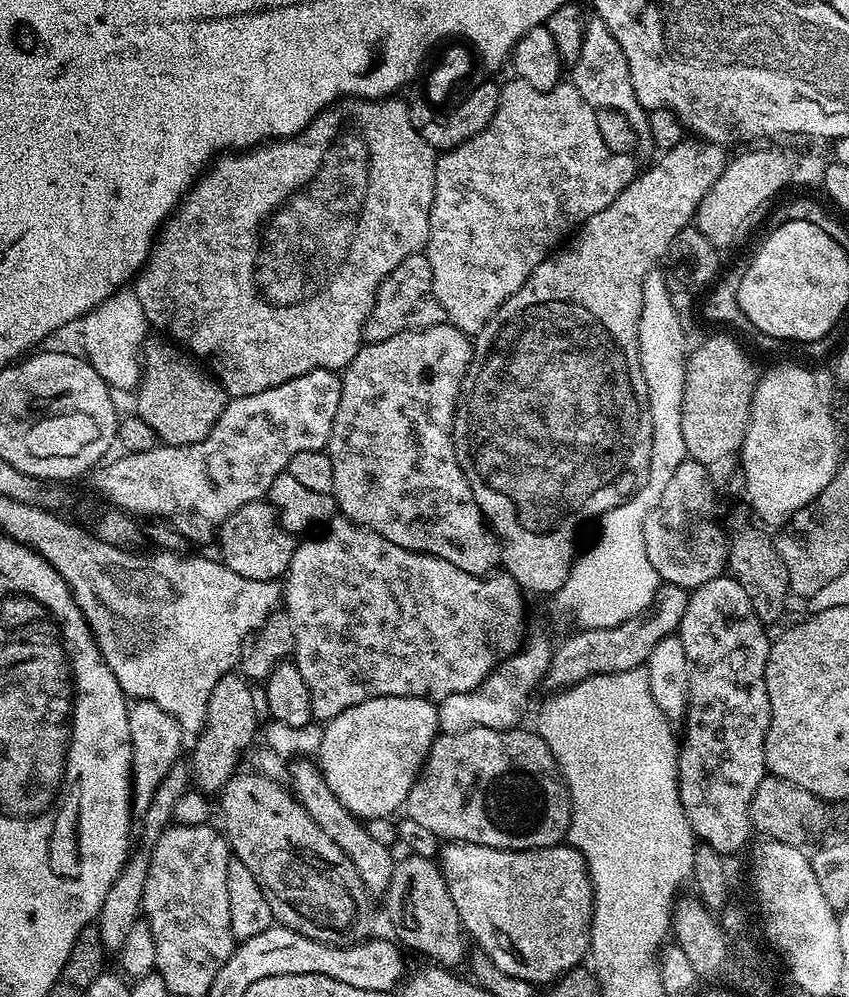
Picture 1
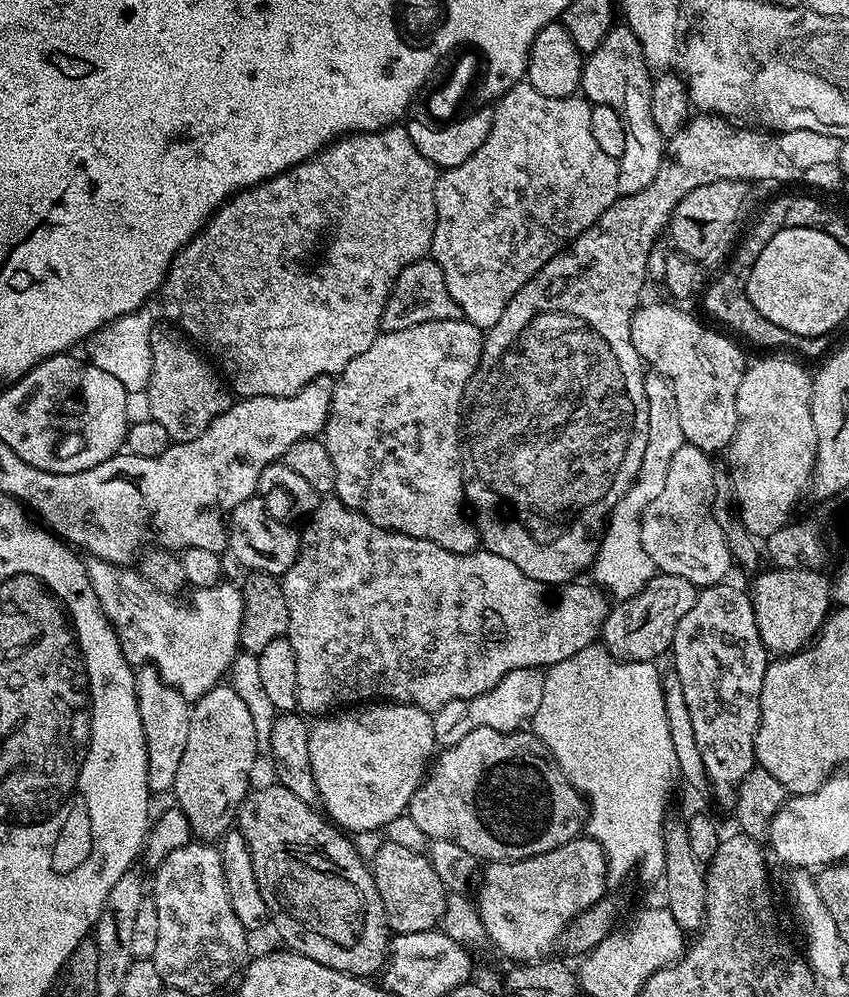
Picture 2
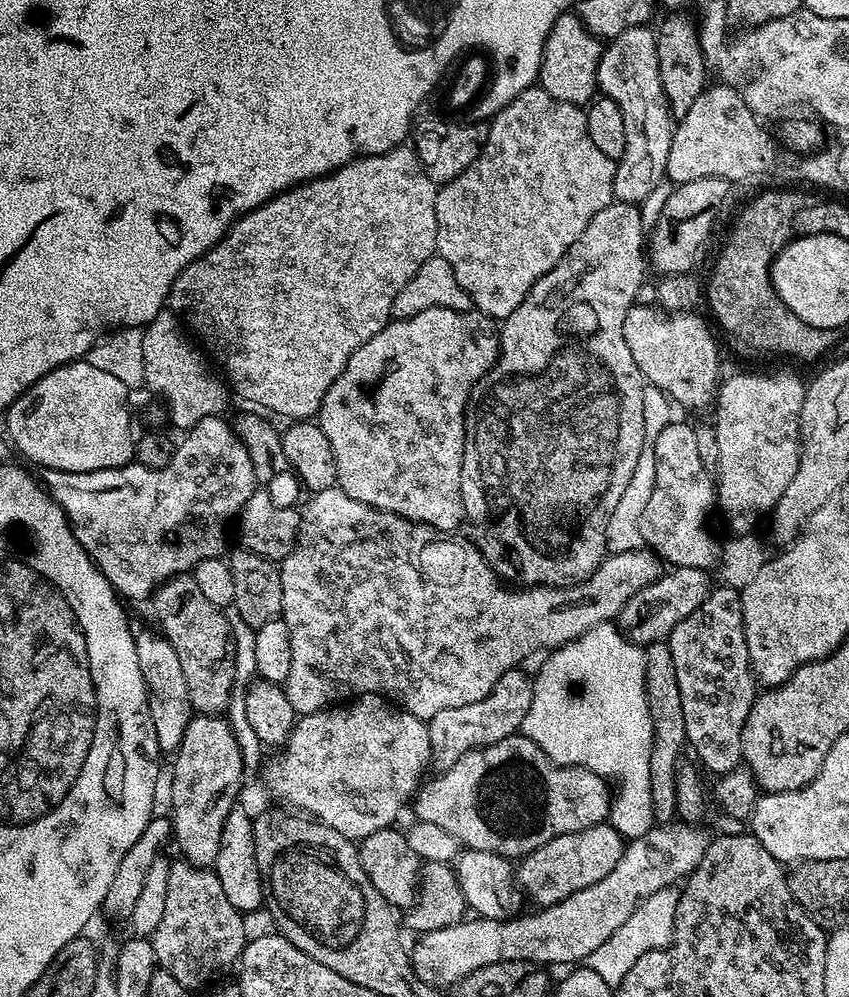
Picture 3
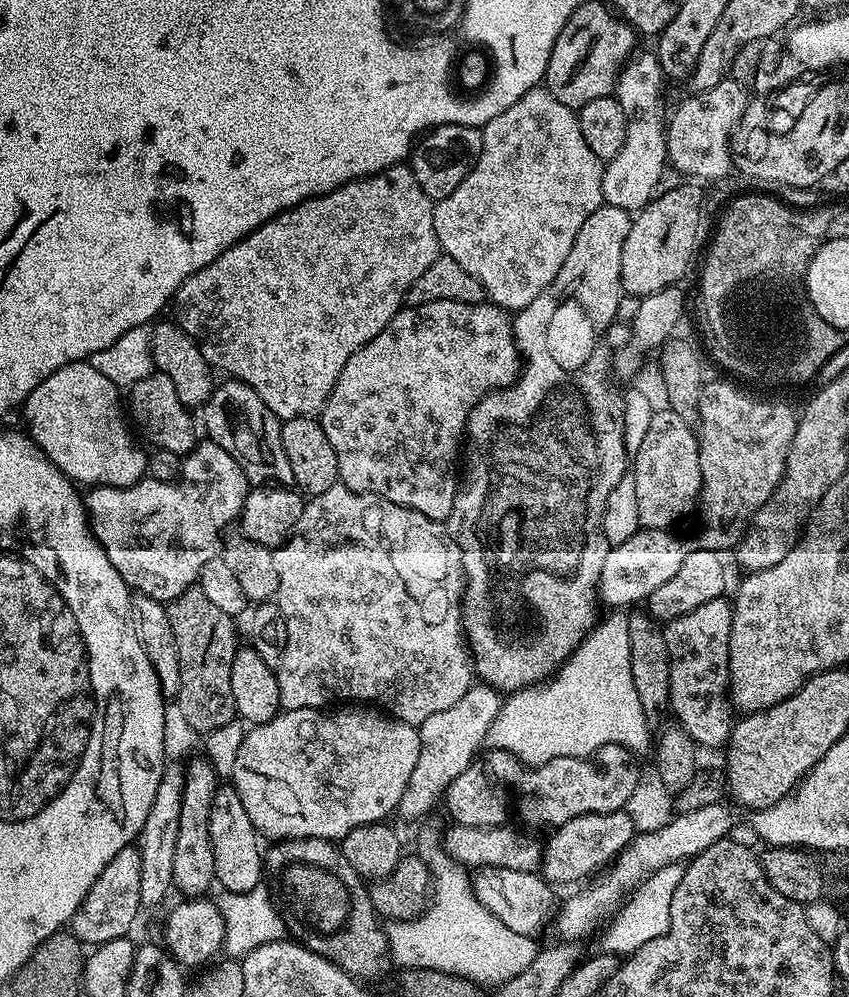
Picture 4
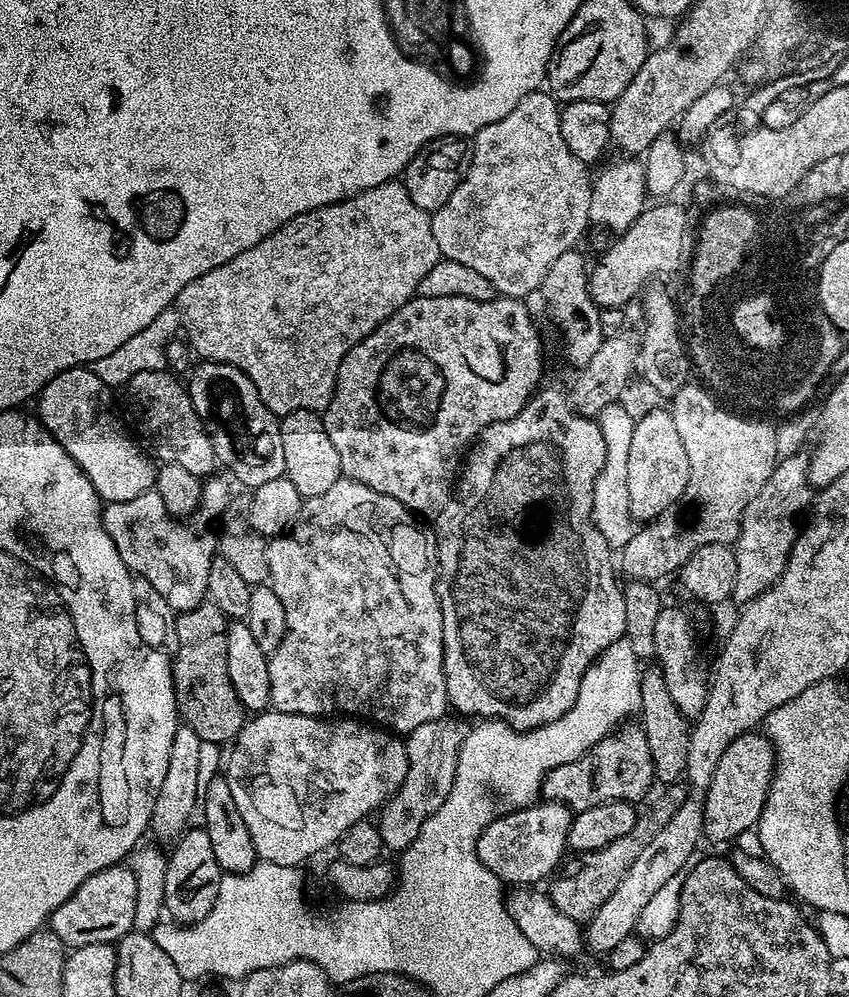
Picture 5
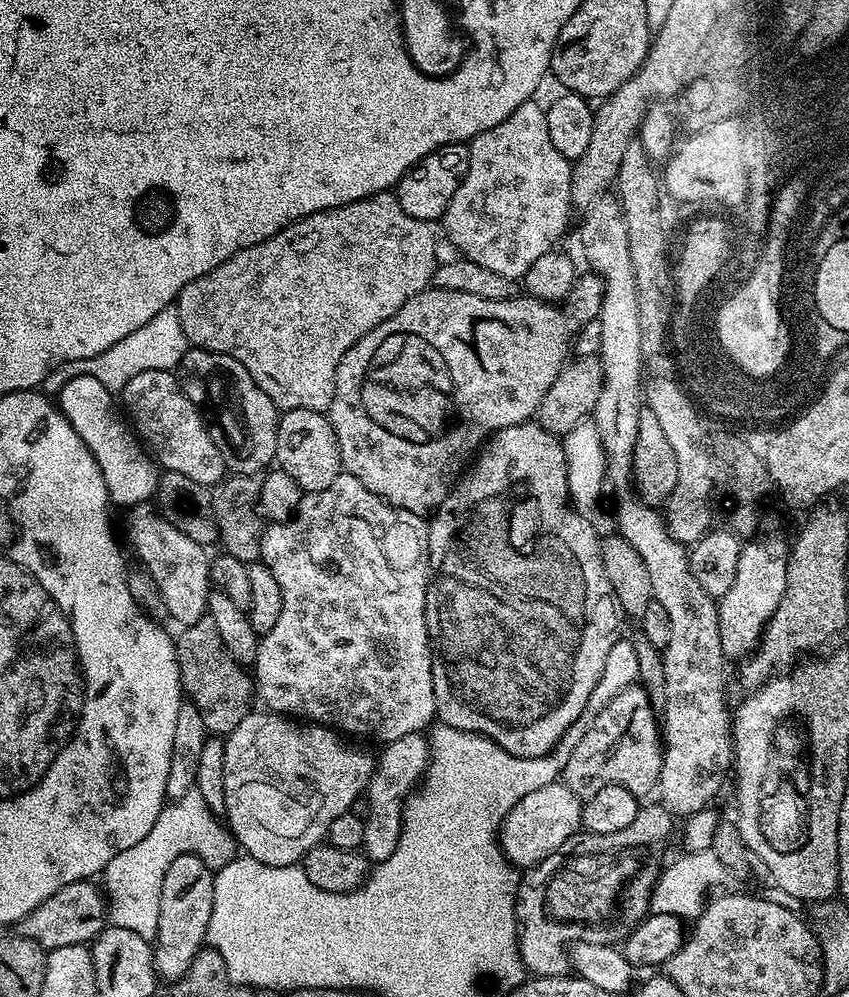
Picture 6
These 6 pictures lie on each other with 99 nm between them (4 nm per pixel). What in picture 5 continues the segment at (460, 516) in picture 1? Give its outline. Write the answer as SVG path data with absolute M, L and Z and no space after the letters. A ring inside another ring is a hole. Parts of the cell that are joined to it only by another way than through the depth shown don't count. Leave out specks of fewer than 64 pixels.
M416 296L407 300L390 318L386 318L386 322L379 324L366 339L358 342L358 346L351 348L338 370L334 394L322 413L326 434L330 434L334 450L338 450L341 473L362 486L370 486L370 490L378 490L378 494L386 494L402 502L421 517L432 518L437 512L441 512L446 502L452 498L462 461L482 429L494 422L514 418L514 414L518 414L518 410L522 410L522 406L526 406L528 399L541 387L540 379L544 376L544 348L540 345L540 332L524 304L527 303L520 298L497 298L490 302L478 302L474 298Z

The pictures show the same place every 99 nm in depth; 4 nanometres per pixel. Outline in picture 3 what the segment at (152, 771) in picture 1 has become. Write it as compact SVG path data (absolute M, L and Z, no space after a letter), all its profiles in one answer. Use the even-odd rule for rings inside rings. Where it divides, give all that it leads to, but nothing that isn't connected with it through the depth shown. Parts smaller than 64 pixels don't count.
M148 630L142 633L139 631L135 637L138 666L148 690L148 705L150 706L151 721L154 722L155 736L158 738L161 751L177 751L182 734L185 733L185 728L194 715L188 699L188 687L180 659L167 639L159 633L154 634Z

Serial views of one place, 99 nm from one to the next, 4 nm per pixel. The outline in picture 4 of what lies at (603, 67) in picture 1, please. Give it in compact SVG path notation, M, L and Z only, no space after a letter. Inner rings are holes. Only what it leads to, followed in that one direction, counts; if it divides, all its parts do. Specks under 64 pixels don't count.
M655 51L639 52L629 59L616 79L614 95L628 114L626 142L615 158L605 163L602 174L604 204L624 208L629 214L639 212L654 199L658 178L668 164L666 112L665 116L663 112L666 77Z

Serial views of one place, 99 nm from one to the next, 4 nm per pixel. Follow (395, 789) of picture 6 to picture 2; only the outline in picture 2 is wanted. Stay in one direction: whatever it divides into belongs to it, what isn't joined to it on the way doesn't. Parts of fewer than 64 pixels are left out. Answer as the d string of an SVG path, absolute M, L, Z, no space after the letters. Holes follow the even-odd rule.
M519 668L510 670L500 682L498 682L486 694L478 694L474 698L446 702L434 713L434 734L436 743L447 746L454 742L462 742L470 730L489 728L499 732L514 732L521 726L531 721L532 715L538 710L542 702L542 686L544 685L544 672L539 668Z

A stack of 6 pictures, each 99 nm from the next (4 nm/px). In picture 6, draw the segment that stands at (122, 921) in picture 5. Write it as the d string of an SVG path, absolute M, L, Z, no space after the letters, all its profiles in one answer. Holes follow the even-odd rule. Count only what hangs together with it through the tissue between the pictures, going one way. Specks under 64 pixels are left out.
M91 879L70 882L70 886L62 886L46 902L34 906L30 914L23 916L18 925L19 935L38 942L46 950L58 946L74 946L88 944L106 926L106 897L99 887L96 888Z

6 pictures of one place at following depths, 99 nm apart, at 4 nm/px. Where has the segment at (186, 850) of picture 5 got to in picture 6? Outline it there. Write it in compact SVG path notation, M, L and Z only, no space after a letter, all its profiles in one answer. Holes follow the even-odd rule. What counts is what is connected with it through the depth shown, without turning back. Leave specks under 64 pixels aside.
M182 854L170 862L166 878L162 878L162 894L158 902L158 934L154 941L152 962L161 981L183 981L190 962L205 947L207 927L214 910L214 872L194 854Z

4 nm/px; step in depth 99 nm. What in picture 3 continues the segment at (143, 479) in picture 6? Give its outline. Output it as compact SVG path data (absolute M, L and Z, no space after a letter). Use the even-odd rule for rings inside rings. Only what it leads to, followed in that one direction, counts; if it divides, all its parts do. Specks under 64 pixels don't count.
M81 358L73 360L71 364L64 364L61 368L50 370L50 374L41 376L38 382L31 384L23 394L9 406L6 413L8 419L7 439L10 441L11 447L16 448L29 460L29 465L37 464L40 470L53 468L54 470L66 470L67 472L89 472L90 470L102 470L103 468L120 468L123 464L133 463L136 454L136 445L134 443L134 435L132 436L132 420L128 417L130 408L128 406L129 389L122 382L118 382L118 378L106 374L102 370L98 370L98 366L90 366L87 359Z

